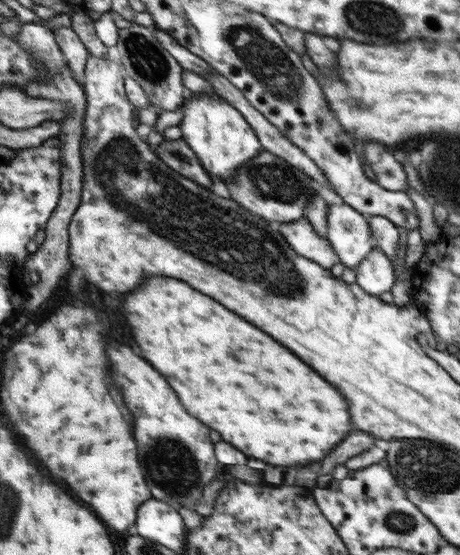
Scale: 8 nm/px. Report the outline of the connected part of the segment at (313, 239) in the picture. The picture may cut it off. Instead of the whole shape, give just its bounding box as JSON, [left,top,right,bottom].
[276,216,341,269]

